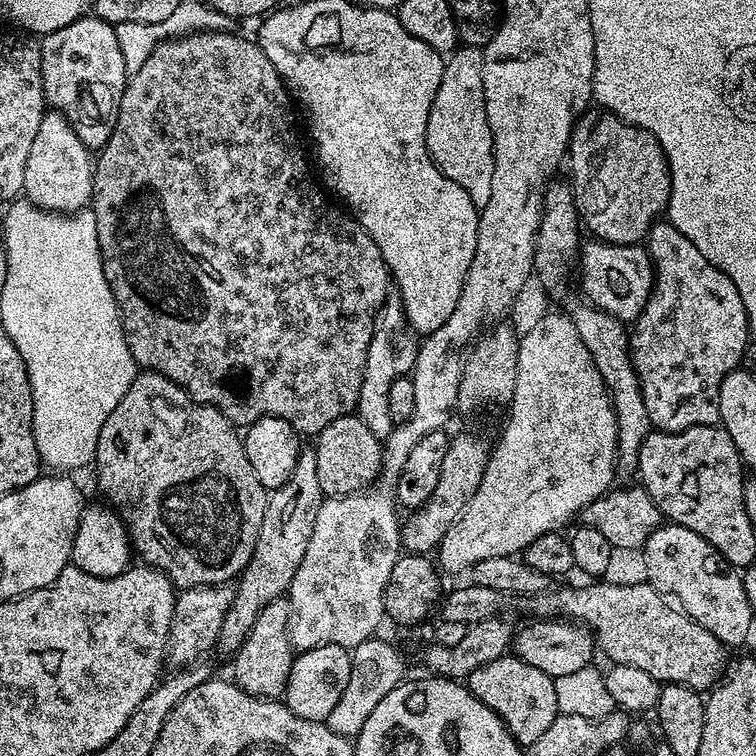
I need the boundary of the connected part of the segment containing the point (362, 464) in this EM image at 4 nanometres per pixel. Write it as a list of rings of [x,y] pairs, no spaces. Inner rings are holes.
[[[349,414],[330,422],[315,437],[314,447],[316,450],[316,465],[318,466],[318,486],[325,497],[350,496],[360,494],[365,491],[367,484],[372,484],[376,480],[376,475],[380,472],[380,448],[376,445],[376,436],[364,424],[365,421],[359,415]]]

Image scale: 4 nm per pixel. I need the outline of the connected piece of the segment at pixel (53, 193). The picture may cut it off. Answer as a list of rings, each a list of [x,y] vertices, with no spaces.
[[[47,111],[30,144],[23,170],[21,193],[26,196],[27,203],[52,214],[79,213],[92,199],[93,171],[89,149],[74,134],[65,117],[59,111]]]

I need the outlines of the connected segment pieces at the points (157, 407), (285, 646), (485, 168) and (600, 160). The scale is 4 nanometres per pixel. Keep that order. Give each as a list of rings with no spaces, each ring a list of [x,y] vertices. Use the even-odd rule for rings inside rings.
[[[141,371],[132,380],[130,390],[122,394],[122,402],[114,406],[110,418],[102,426],[96,442],[96,455],[94,457],[94,469],[96,468],[96,480],[104,491],[104,496],[109,500],[117,516],[126,522],[126,531],[130,537],[133,549],[140,551],[140,556],[145,565],[151,566],[157,572],[163,572],[168,578],[168,583],[177,589],[210,588],[213,586],[227,585],[233,578],[239,577],[244,571],[248,560],[252,557],[252,549],[256,547],[256,535],[262,526],[262,514],[266,503],[266,489],[260,485],[258,478],[252,473],[252,467],[248,465],[248,459],[244,453],[244,445],[239,435],[235,436],[233,425],[216,408],[210,408],[195,402],[189,403],[189,408],[183,408],[180,404],[172,404],[168,396],[178,392],[178,386],[172,380],[165,380],[159,372]]]
[[[280,602],[267,604],[258,614],[258,618],[252,626],[252,632],[244,639],[244,645],[240,651],[235,653],[234,660],[236,665],[233,666],[232,672],[236,687],[240,688],[248,696],[258,696],[261,698],[276,698],[283,693],[284,686],[288,681],[288,675],[292,669],[292,661],[294,659],[293,649],[288,642],[288,610],[285,605]]]
[[[460,46],[447,57],[442,74],[442,82],[438,82],[438,94],[434,94],[434,102],[430,106],[430,114],[426,122],[426,146],[428,157],[437,171],[450,182],[457,184],[483,210],[490,202],[490,186],[494,182],[494,154],[492,153],[492,131],[486,118],[486,102],[482,90],[482,66],[484,65],[484,49],[480,46]]]
[[[608,118],[596,128],[596,141],[592,148],[584,148],[580,156],[572,160],[572,180],[578,208],[583,223],[593,232],[597,241],[605,244],[639,245],[647,237],[653,224],[665,215],[672,189],[672,175],[668,169],[668,159],[664,157],[662,146],[656,136],[637,128],[619,118]]]

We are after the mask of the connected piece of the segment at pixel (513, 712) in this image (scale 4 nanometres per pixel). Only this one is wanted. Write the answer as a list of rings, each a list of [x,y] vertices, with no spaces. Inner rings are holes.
[[[503,654],[479,665],[467,676],[466,687],[486,707],[494,710],[496,717],[508,727],[508,733],[521,746],[535,746],[558,715],[555,679],[538,670],[538,666],[522,662],[515,654]]]

